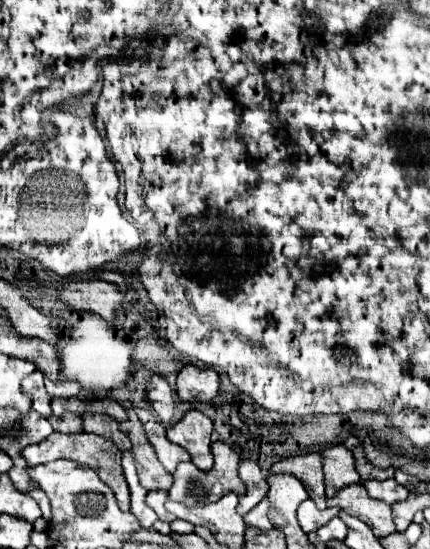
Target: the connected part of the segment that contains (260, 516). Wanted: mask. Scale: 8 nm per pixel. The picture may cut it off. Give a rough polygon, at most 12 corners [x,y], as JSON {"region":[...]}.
{"region":[[264,498],[248,514],[244,522],[260,530],[270,530],[270,502]]}

